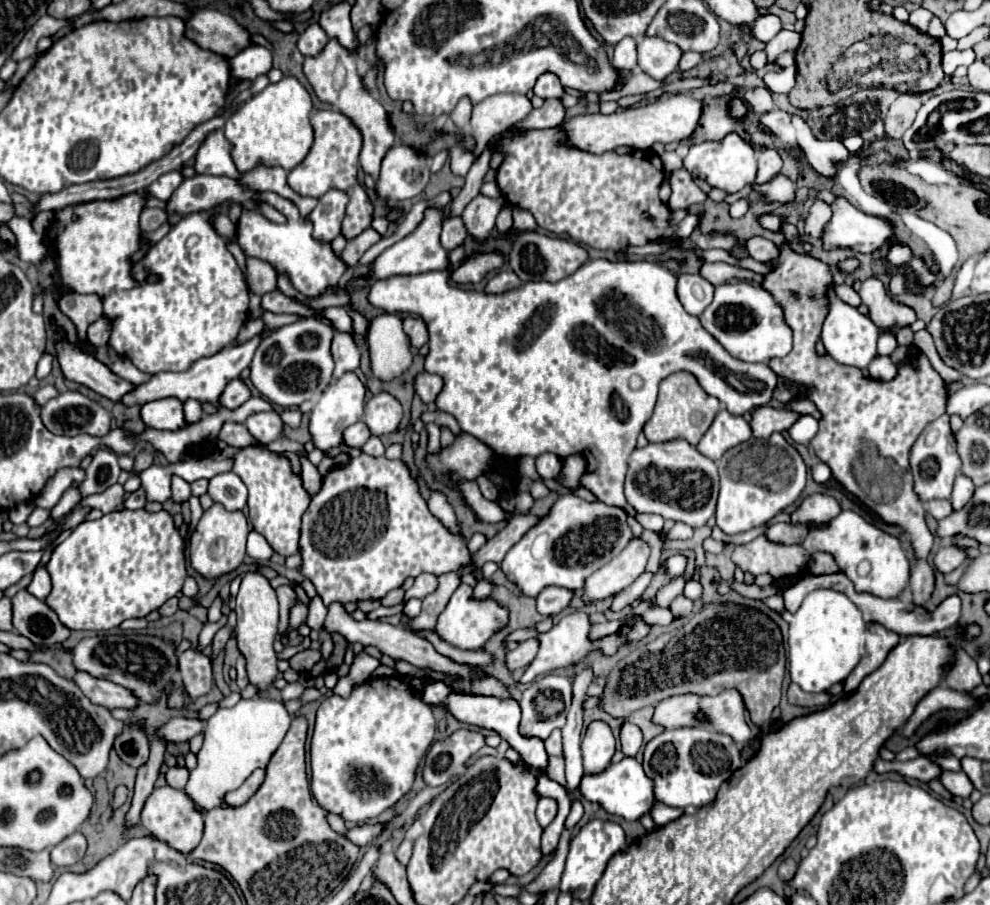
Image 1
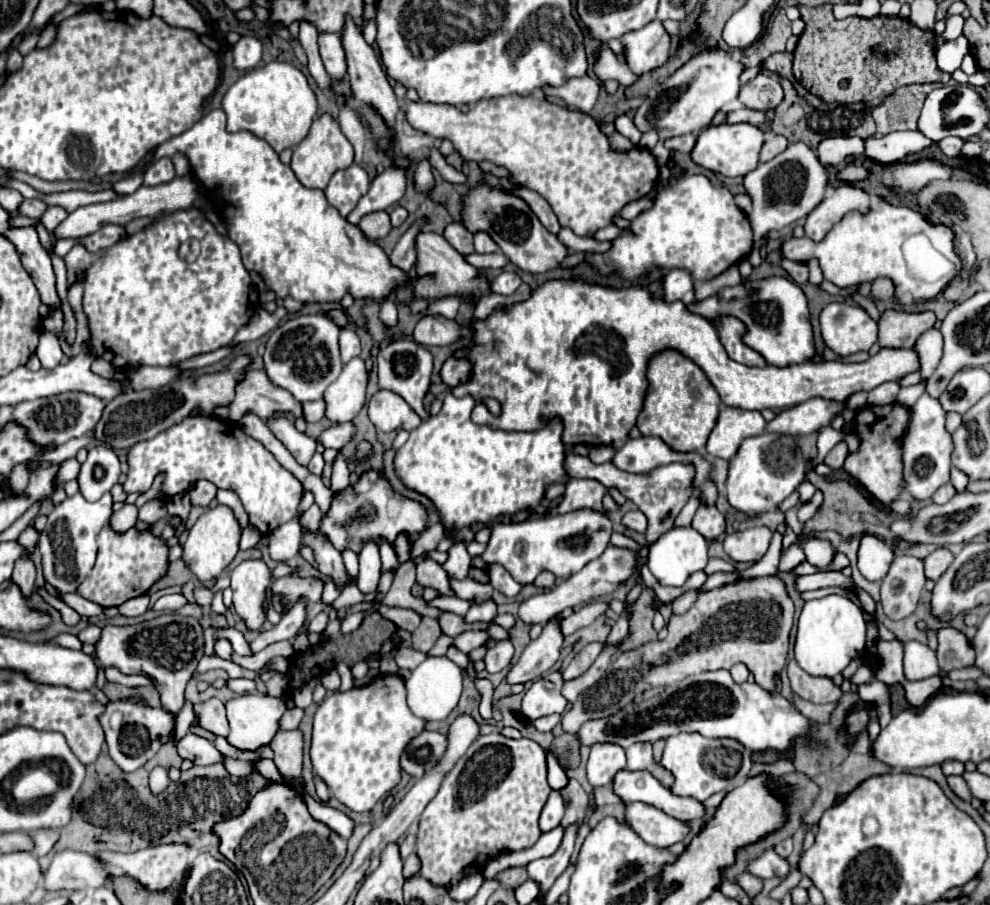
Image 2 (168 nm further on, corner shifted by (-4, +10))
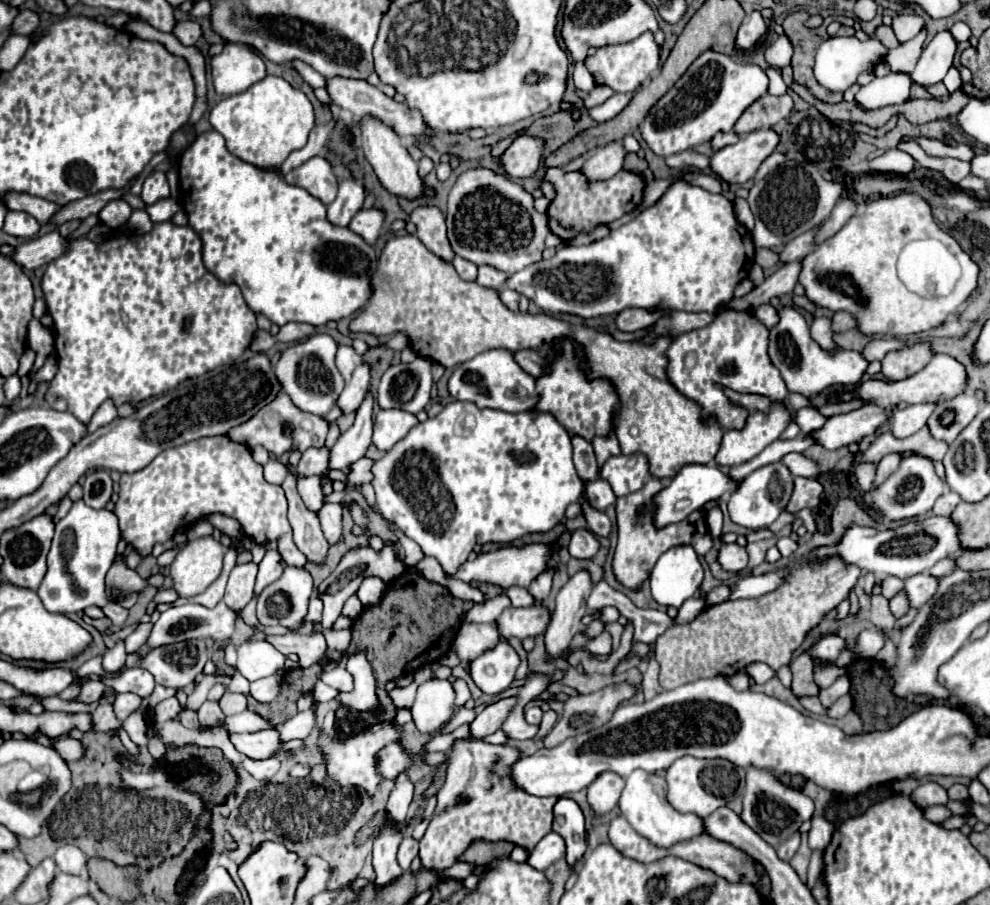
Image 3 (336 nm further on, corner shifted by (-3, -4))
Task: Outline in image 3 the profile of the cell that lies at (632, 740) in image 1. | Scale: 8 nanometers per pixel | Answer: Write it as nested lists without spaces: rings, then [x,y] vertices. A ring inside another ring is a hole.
[[[656,773],[642,775],[642,777],[630,775],[626,779],[626,787],[620,795],[620,811],[640,835],[644,835],[648,841],[652,841],[654,845],[660,845],[660,847],[670,847],[678,841],[704,833],[702,819],[698,815],[682,815],[668,803],[666,781],[664,781],[664,777],[658,777]]]

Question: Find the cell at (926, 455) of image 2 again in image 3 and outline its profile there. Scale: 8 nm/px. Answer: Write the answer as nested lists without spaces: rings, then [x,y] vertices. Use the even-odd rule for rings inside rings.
[[[914,453],[914,455],[906,457],[906,459],[902,459],[900,469],[896,473],[892,473],[878,489],[868,491],[866,501],[870,501],[872,507],[878,509],[886,519],[896,521],[896,519],[910,519],[910,517],[926,515],[934,507],[936,499],[944,491],[946,491],[946,485],[936,475],[932,459],[928,459],[928,457],[920,455],[920,453]]]

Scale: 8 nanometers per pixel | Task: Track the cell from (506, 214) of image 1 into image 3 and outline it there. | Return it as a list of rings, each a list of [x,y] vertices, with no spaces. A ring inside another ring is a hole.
[[[470,169],[460,175],[448,195],[446,225],[456,255],[476,265],[492,265],[508,275],[538,263],[550,233],[547,215],[534,209],[534,197],[490,169]]]

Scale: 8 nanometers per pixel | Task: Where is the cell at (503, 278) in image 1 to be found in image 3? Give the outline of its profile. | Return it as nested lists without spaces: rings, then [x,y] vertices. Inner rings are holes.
[[[502,289],[500,291],[500,299],[502,299],[502,303],[510,311],[518,311],[518,299],[520,299],[520,293],[518,291],[514,291],[514,289]]]

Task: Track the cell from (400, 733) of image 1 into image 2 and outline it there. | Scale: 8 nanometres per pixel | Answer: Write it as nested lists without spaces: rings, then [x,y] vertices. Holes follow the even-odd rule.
[[[379,675],[365,687],[355,687],[345,693],[335,691],[319,703],[313,719],[313,771],[327,783],[331,795],[337,797],[343,805],[347,805],[351,811],[369,811],[399,783],[401,753],[405,751],[405,745],[423,729],[425,721],[421,721],[421,717],[415,717],[407,707],[405,683],[399,675]]]

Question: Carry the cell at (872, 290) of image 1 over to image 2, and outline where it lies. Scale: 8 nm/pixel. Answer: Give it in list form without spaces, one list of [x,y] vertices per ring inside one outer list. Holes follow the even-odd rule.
[[[885,311],[879,321],[879,345],[887,349],[913,349],[917,339],[935,325],[937,317],[931,311],[903,313]]]

